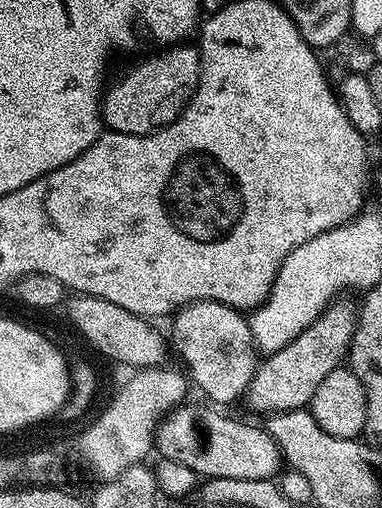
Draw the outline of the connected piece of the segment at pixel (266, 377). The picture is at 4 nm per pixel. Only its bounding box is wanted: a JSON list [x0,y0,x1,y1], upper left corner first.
[246,298,359,414]

